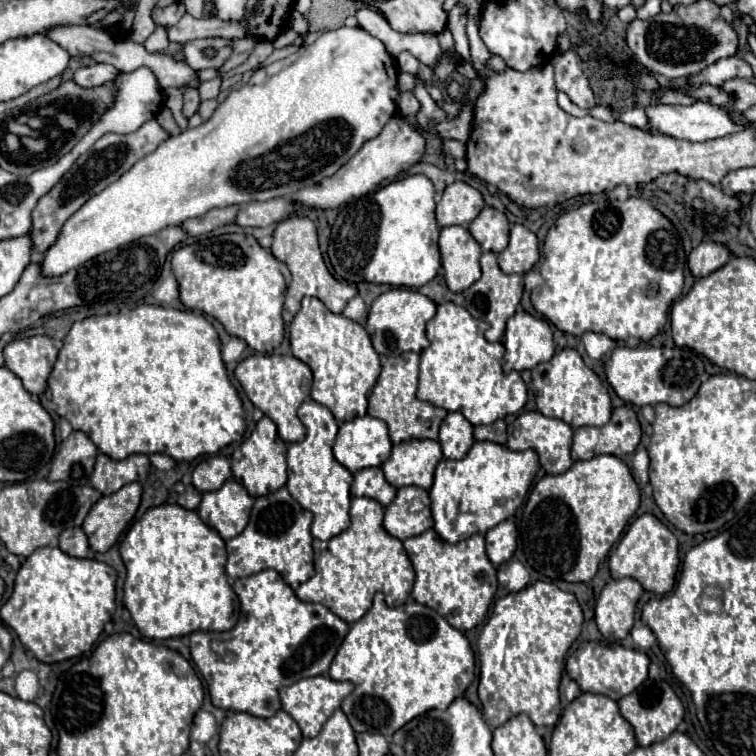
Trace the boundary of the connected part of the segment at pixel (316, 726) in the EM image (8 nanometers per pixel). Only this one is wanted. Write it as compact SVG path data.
M310 676L302 678L292 686L282 686L280 688L280 698L282 698L282 710L286 710L300 726L302 734L306 738L318 736L322 730L324 722L334 714L334 710L340 708L340 702L354 690L354 684L350 682L336 682L330 676Z

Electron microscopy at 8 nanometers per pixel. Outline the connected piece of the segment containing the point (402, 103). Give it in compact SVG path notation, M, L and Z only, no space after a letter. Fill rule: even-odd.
M404 92L400 94L400 100L398 100L398 110L404 118L412 118L418 110L420 110L420 102L414 98L412 92Z

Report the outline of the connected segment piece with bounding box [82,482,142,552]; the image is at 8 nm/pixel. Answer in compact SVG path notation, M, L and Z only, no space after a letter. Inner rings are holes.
M130 482L122 486L116 494L102 496L94 504L82 524L94 552L110 550L110 546L118 540L124 528L132 522L140 506L140 496L142 486L138 482Z

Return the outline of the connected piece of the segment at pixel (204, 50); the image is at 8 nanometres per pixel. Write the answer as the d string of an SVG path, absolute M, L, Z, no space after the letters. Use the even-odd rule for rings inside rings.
M204 38L182 44L182 60L192 70L220 68L228 60L230 52L230 40L226 38Z

